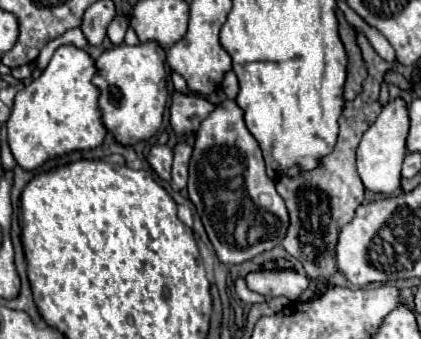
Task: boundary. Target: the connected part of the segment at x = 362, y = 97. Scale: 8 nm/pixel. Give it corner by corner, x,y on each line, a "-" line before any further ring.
357,31
357,45
363,53
363,61
365,61
365,67
367,67
367,79
363,81
363,89
361,93
353,99
353,101
347,101
345,107
343,107
343,113
339,117
339,139
337,139
337,145
335,149
321,157
319,159
319,167
315,167
313,171
301,171
297,175
279,175
277,179
277,193
285,199
287,203
287,209
289,209
289,215
291,215
291,229
287,231
287,237
283,239
283,247
285,251
303,263
305,271
309,277
319,277
319,275
333,275
335,273
335,237
339,235
339,229
343,225
347,225
353,215
355,215
355,209
361,205
363,201
363,183
359,179
359,173
357,173
357,167
355,167
355,151
357,151
357,145
359,145
359,137
369,129
371,121
375,121
375,117
381,113
381,103
379,103
379,91
381,91
381,83
383,83
383,75
387,69
391,69
393,65
383,61
375,49
371,47
371,43
367,41
367,37
363,33

